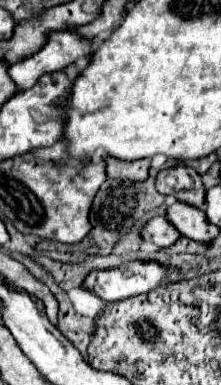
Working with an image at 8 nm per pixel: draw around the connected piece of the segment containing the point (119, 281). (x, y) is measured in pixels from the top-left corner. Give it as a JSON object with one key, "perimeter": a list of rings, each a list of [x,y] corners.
{"perimeter":[[[127,262],[115,270],[93,270],[85,288],[107,302],[119,302],[163,286],[165,276],[167,268],[157,262]]]}

